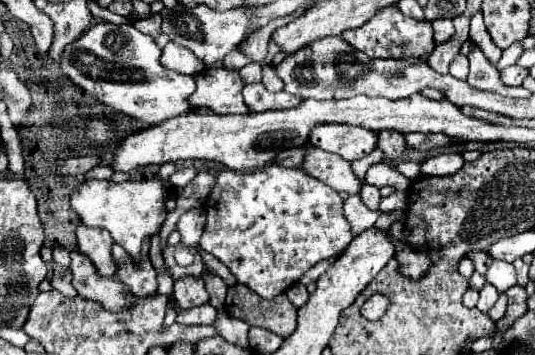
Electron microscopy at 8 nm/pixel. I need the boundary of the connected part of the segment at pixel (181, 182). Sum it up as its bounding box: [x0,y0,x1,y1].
[168,167,198,189]

